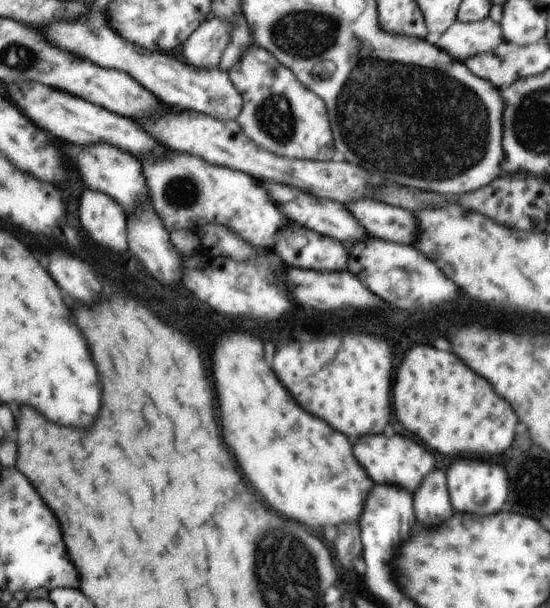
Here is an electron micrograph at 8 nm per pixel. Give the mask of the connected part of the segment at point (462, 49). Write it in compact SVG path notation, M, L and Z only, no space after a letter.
M486 17L476 22L450 24L448 30L438 36L434 46L452 60L463 63L466 58L494 51L504 40L501 25Z

